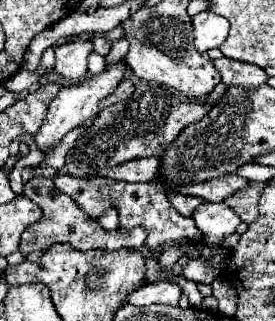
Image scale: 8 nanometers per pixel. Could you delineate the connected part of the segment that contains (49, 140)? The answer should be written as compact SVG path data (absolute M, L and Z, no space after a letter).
M118 63L118 65L102 71L100 75L96 75L92 79L86 79L84 83L78 83L78 85L72 85L72 87L62 87L60 89L60 93L56 95L56 99L52 99L52 103L50 103L48 115L46 115L44 123L40 125L40 131L34 135L36 147L40 149L40 153L44 157L48 155L50 147L56 147L68 131L72 131L74 127L78 127L80 123L84 123L86 119L98 115L98 101L104 99L106 95L110 95L116 89L116 85L120 83L120 79L124 75L124 69L126 69L126 65L124 63Z

